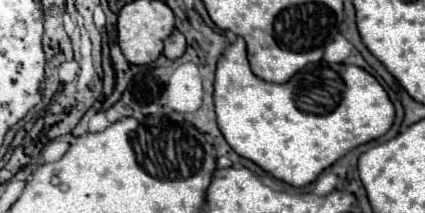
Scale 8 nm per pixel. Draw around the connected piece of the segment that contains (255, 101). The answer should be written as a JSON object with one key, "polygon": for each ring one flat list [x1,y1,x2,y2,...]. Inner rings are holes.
{"polygon":[[241,37,219,57,213,103,217,125,231,149,297,188,313,183,347,151,385,135,395,119,385,89,361,67,309,63,287,83,275,85,253,75]]}

